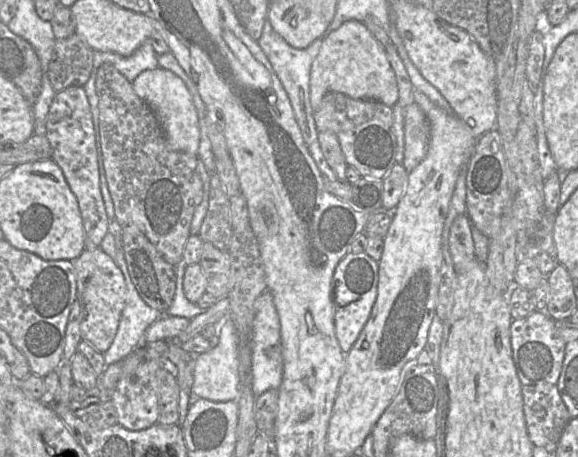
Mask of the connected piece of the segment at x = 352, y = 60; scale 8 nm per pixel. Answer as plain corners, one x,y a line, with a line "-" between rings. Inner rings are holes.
349,20
322,41
310,70
310,103
315,112
323,97
330,92
352,99
381,102
393,107
398,100
398,87
393,69
383,48
363,22

